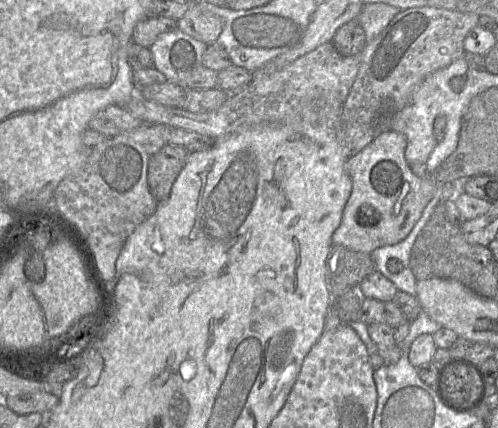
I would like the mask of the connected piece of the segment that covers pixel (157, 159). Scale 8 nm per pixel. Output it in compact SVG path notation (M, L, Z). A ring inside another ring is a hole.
M167 144L150 157L147 182L158 202L169 197L172 185L183 169L189 153L181 146Z

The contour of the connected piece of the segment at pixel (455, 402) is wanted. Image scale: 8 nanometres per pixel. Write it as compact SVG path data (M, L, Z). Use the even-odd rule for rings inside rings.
M455 363L447 367L436 386L437 394L459 410L472 406L482 391L481 372L464 363Z

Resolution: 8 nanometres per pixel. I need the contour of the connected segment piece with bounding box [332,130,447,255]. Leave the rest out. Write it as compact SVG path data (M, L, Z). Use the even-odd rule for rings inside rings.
M390 130L376 135L370 144L348 159L346 171L352 181L352 192L341 224L332 235L332 245L371 255L379 247L397 244L409 235L430 200L438 194L441 197L447 169L441 171L441 164L430 178L417 177L405 159L406 146L406 137Z

